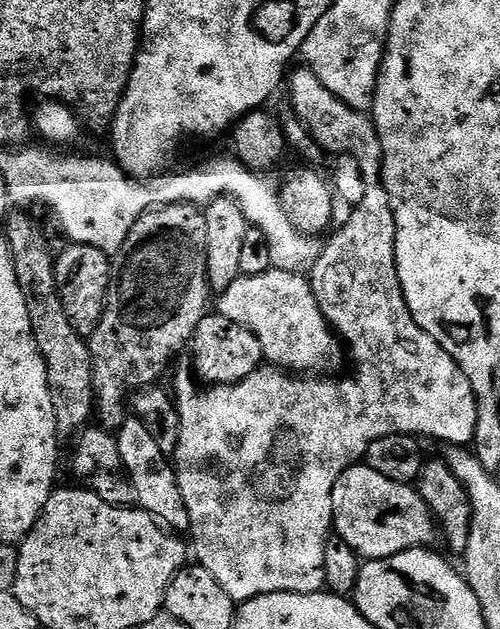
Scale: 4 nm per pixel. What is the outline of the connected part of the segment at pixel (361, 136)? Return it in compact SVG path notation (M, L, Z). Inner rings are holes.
M300 66L299 69L292 71L289 76L289 84L291 80L291 108L293 111L294 119L298 120L304 128L307 129L310 139L312 141L316 140L325 151L331 152L330 154L338 154L340 156L352 156L357 158L357 166L361 166L361 174L363 175L363 181L365 182L365 198L361 198L361 202L357 202L350 209L351 212L347 216L347 221L340 226L339 229L336 227L334 231L330 233L331 241L326 241L323 244L323 253L317 258L317 262L309 270L309 279L311 281L311 289L313 294L317 298L317 306L323 312L324 318L326 318L327 323L331 325L336 336L339 337L340 341L345 345L346 351L347 348L351 351L351 360L355 363L355 369L352 370L351 376L347 376L344 380L327 380L331 378L308 378L303 374L292 374L284 369L276 368L274 366L261 366L253 374L249 374L241 382L236 384L216 384L214 386L204 387L202 390L204 392L195 392L195 384L197 385L197 380L190 371L179 372L175 376L175 390L173 389L173 399L175 403L175 408L179 412L180 418L180 438L177 442L177 450L175 451L173 457L173 463L175 465L175 477L177 482L181 486L181 498L185 498L185 510L189 510L189 522L191 523L189 529L189 539L190 547L193 549L193 556L197 559L198 567L209 570L209 574L213 574L213 578L217 578L217 582L221 582L221 590L225 590L225 594L229 594L229 598L236 602L242 602L245 600L252 600L258 596L264 596L270 592L317 592L320 591L326 585L327 579L325 578L325 546L327 541L333 532L333 521L335 515L333 514L333 486L337 486L337 478L341 478L341 474L345 470L349 470L355 464L360 463L366 457L369 446L373 442L377 442L377 438L385 438L389 434L401 434L402 436L413 436L416 438L424 438L423 436L428 436L431 440L440 440L440 445L446 446L449 444L458 444L460 446L467 446L474 441L475 438L475 427L477 426L477 404L475 402L475 395L473 390L469 386L469 378L464 372L459 369L457 362L449 354L445 354L445 350L438 344L437 341L429 334L425 334L425 330L421 330L421 326L417 326L417 322L413 318L413 314L409 310L409 306L405 302L405 294L401 290L401 282L397 278L397 262L395 261L395 219L393 218L393 212L391 210L391 199L389 194L385 190L383 185L383 151L381 150L381 142L379 141L379 135L375 129L375 122L371 119L370 115L367 112L359 112L355 108L350 108L345 102L341 102L341 98L337 98L333 94L329 94L329 90L325 90L325 86L321 86L321 82L317 78L317 74L313 74L311 69L306 66Z

